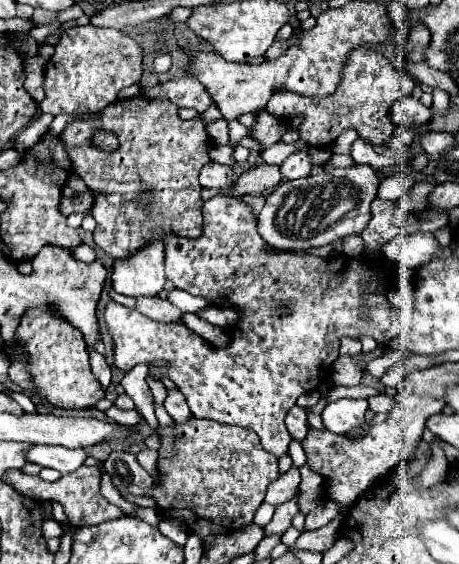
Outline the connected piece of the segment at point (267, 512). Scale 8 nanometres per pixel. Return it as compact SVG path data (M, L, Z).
M263 503L263 505L259 507L257 515L255 515L255 525L259 525L259 527L265 527L265 525L271 521L271 517L273 517L273 511L275 511L275 507L271 507L269 503Z

